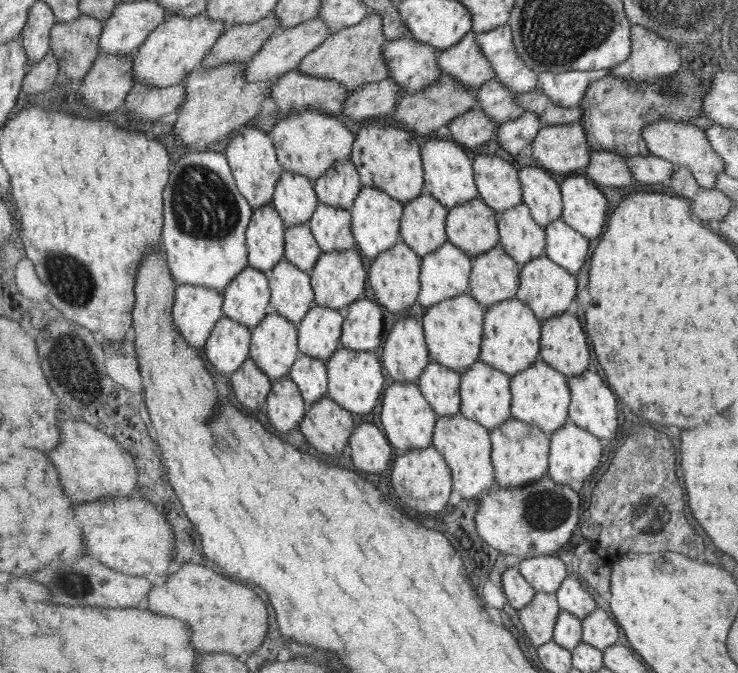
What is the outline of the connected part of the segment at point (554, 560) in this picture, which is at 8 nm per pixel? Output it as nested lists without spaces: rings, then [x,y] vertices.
[[[555,554],[521,558],[518,567],[536,592],[555,594],[568,576],[566,564]]]

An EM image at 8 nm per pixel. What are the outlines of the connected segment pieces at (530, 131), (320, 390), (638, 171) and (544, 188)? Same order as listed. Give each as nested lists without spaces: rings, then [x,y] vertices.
[[[525,111],[520,118],[500,123],[496,139],[499,146],[512,155],[518,155],[534,142],[540,127],[543,126],[537,114]]]
[[[303,354],[293,364],[288,377],[298,385],[306,404],[312,404],[324,397],[324,394],[327,394],[326,366],[320,359]]]
[[[652,154],[626,157],[626,162],[635,180],[646,184],[668,183],[674,172],[669,160]]]
[[[524,165],[521,170],[521,183],[524,189],[525,203],[533,211],[538,224],[549,225],[560,218],[562,201],[558,182],[542,167]]]

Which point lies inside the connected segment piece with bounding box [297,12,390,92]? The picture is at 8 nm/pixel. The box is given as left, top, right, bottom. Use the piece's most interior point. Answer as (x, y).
(353, 56)

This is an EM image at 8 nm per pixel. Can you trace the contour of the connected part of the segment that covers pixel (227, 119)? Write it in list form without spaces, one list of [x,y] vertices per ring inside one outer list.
[[[240,62],[224,63],[222,66],[213,69],[198,66],[188,76],[185,76],[183,80],[187,92],[185,103],[178,108],[182,113],[178,115],[173,131],[178,139],[182,140],[182,144],[186,144],[188,150],[200,149],[200,146],[212,146],[212,142],[218,142],[218,140],[232,135],[233,132],[241,130],[250,119],[259,114],[262,102],[271,98],[273,81],[276,80],[250,82],[245,78],[245,67],[246,63]]]

